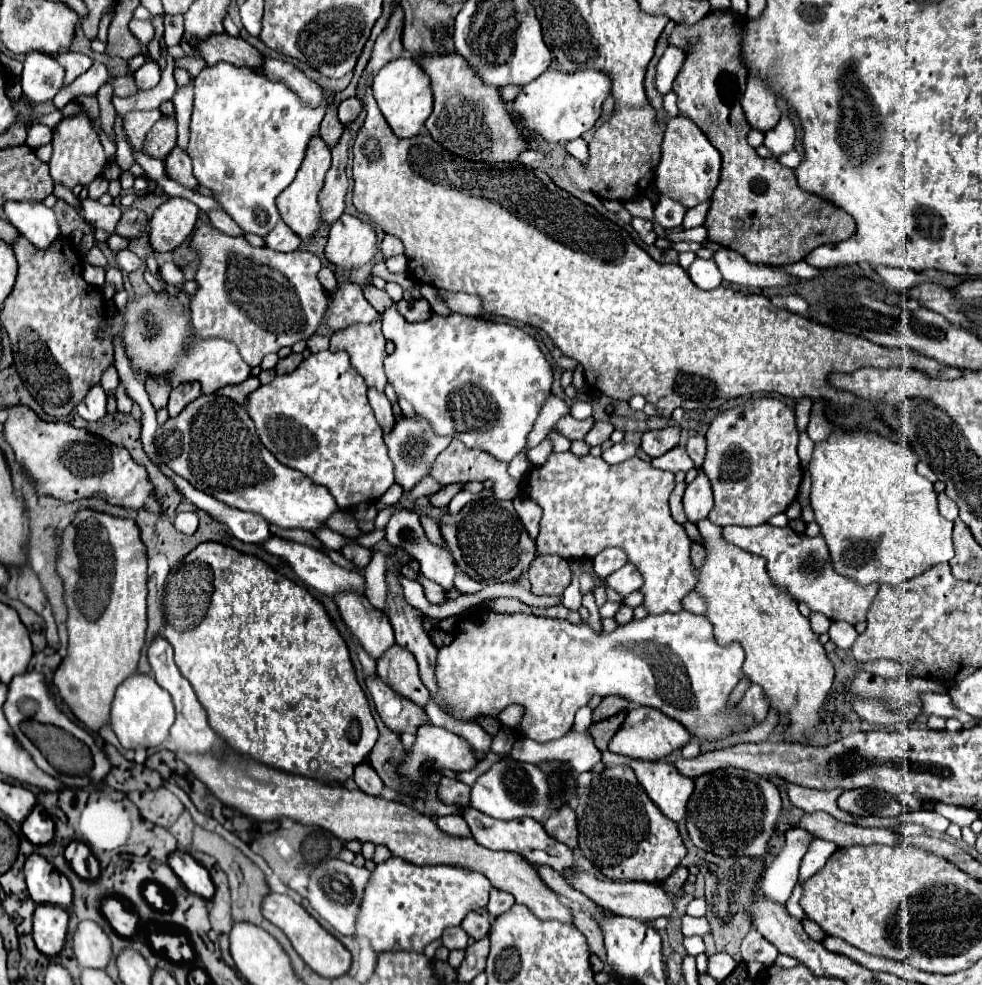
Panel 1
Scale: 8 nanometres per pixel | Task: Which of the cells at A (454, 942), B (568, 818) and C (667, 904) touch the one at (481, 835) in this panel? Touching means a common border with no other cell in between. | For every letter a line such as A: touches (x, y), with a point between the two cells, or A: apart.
A: apart
B: touches (555, 838)
C: touches (570, 873)

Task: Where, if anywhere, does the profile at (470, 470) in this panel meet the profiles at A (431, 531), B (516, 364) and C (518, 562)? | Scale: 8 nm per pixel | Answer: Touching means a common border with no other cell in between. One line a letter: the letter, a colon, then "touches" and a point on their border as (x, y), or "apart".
A: apart
B: touches (480, 449)
C: touches (501, 499)

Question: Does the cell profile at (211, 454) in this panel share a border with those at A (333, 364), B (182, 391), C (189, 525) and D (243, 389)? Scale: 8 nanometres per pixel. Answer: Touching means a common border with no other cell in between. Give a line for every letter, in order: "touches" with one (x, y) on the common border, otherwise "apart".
A: touches (284, 463)
B: touches (185, 407)
C: apart
D: touches (230, 399)

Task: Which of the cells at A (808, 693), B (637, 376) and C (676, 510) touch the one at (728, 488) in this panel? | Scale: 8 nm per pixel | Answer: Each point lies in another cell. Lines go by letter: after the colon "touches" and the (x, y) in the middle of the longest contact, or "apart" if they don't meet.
A: touches (713, 522)
B: touches (754, 395)
C: apart

